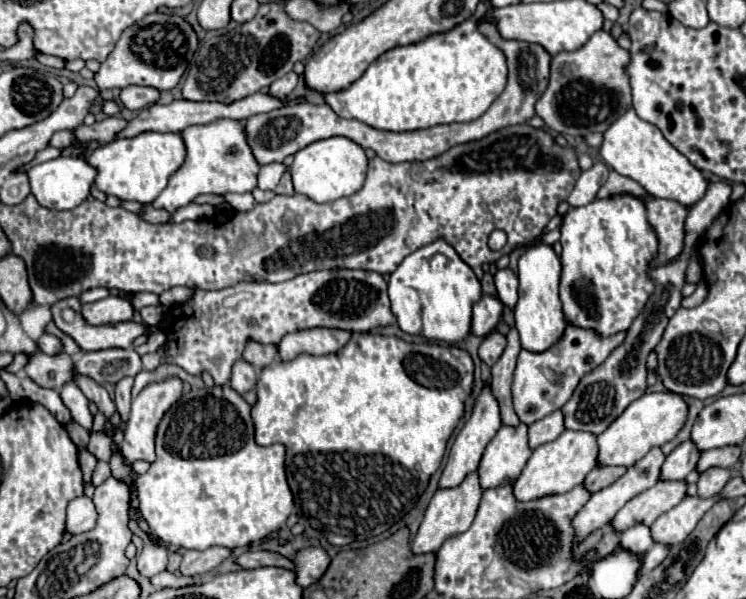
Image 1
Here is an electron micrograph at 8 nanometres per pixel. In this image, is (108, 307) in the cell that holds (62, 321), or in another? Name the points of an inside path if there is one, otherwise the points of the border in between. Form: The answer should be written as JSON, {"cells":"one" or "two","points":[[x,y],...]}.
{"cells":"two","points":[[82,304],[83,318],[89,324],[93,324],[93,326],[133,321]]}

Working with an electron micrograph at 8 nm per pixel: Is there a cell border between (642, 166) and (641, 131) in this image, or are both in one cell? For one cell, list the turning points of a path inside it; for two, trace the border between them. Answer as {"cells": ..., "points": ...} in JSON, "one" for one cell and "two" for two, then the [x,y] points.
{"cells":"one","points":[[638,152]]}

